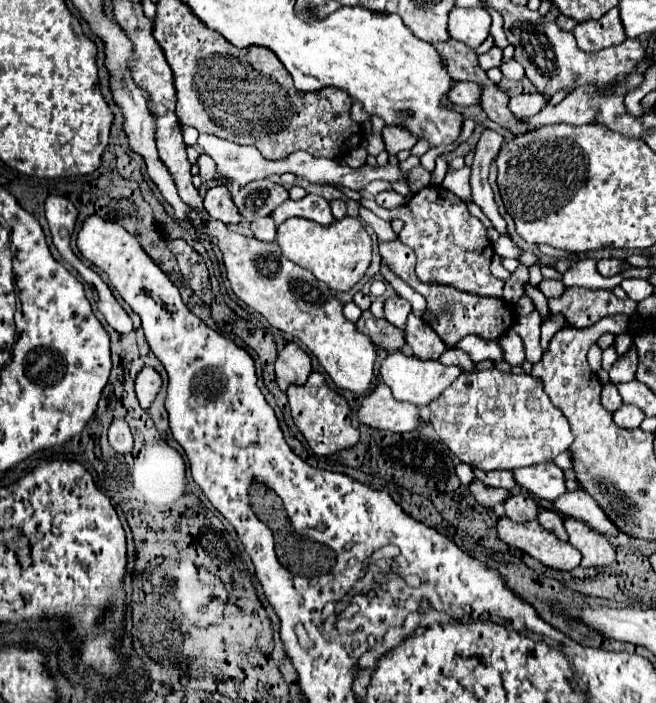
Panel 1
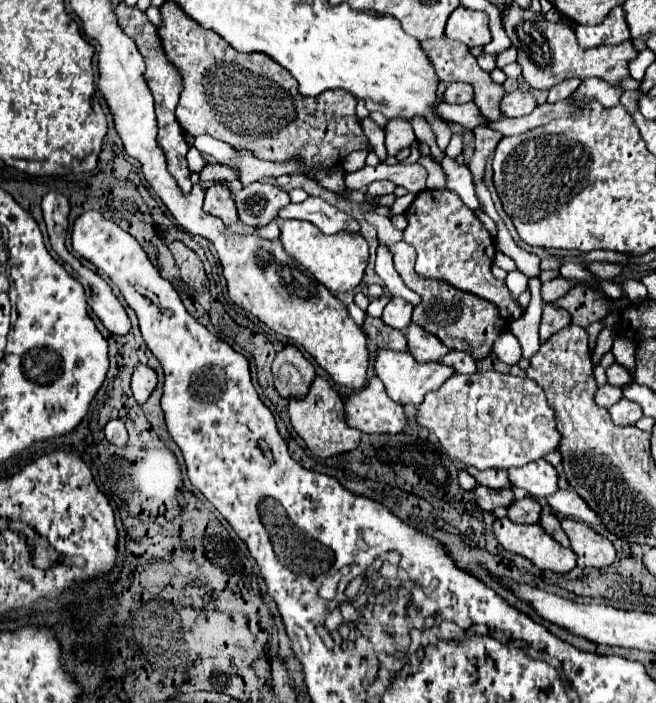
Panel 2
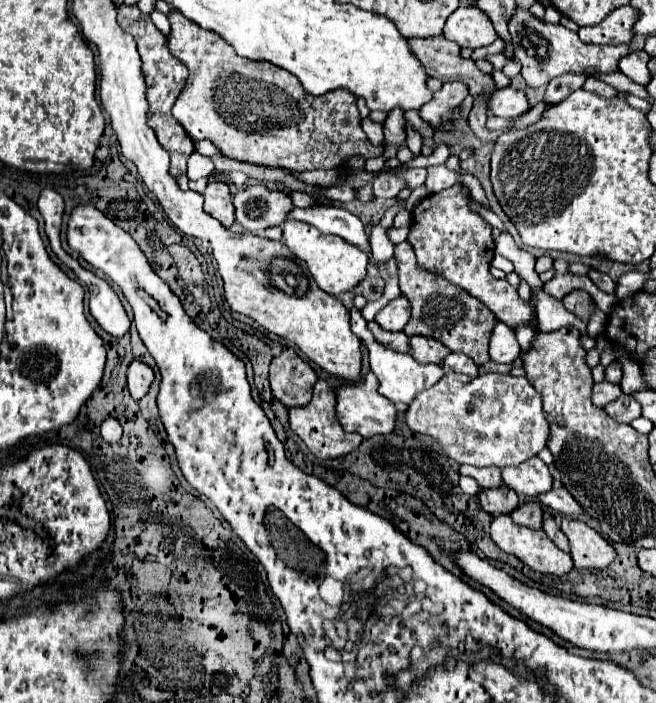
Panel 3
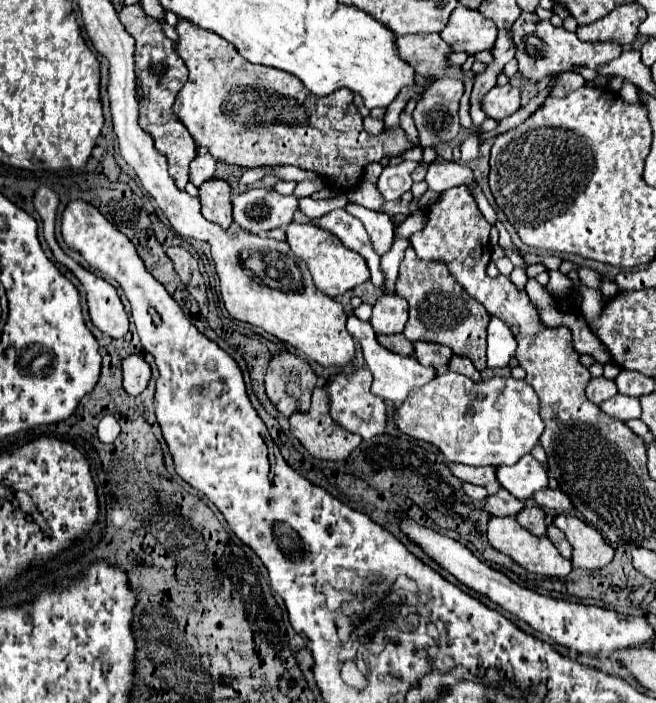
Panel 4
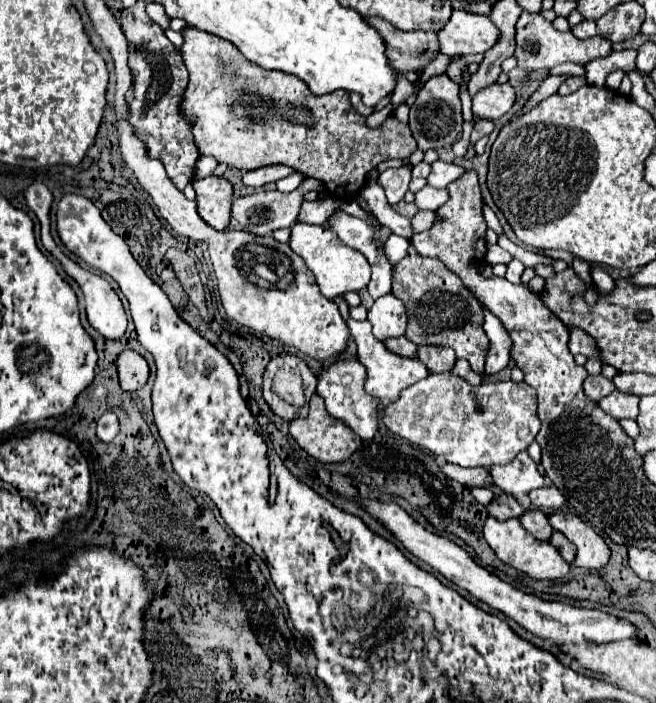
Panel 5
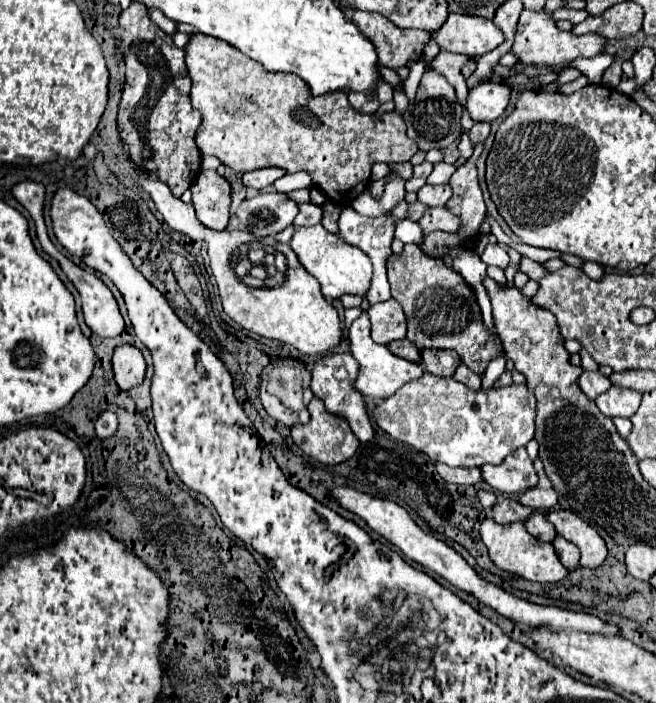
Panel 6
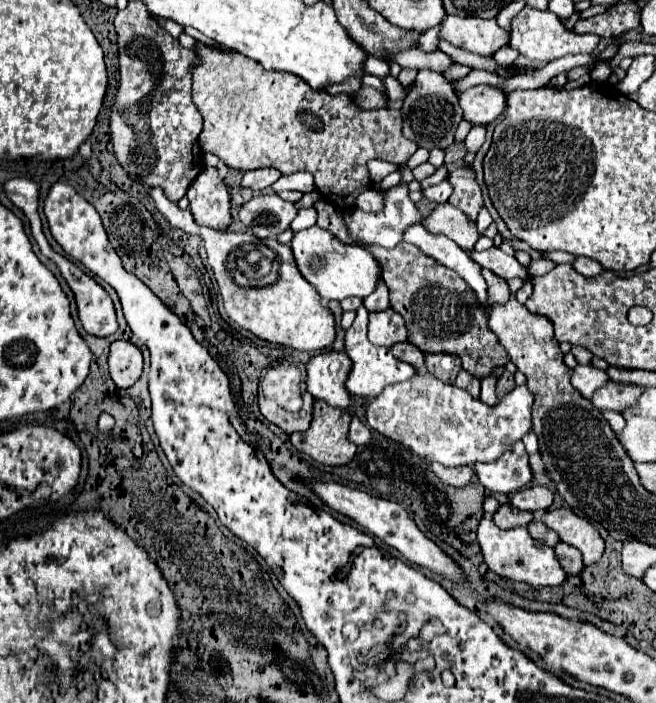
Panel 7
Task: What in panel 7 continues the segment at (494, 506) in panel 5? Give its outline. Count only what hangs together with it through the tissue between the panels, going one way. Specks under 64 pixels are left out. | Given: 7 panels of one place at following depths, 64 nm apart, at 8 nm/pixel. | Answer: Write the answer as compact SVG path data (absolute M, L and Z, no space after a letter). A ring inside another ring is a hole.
M510 504L500 506L500 510L494 514L494 522L502 530L510 530L516 526L528 526L534 520L532 512L514 512Z

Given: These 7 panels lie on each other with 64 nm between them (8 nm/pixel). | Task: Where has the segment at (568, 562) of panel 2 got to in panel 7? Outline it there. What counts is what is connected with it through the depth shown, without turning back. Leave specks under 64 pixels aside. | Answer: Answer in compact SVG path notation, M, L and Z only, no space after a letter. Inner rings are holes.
M486 514L476 528L476 536L478 536L478 544L482 550L484 562L488 564L488 568L494 574L498 574L502 578L526 582L530 586L558 586L566 578L566 572L558 564L554 550L548 548L546 544L540 544L538 540L532 540L532 536L528 534L526 528L500 530L492 522L492 516Z

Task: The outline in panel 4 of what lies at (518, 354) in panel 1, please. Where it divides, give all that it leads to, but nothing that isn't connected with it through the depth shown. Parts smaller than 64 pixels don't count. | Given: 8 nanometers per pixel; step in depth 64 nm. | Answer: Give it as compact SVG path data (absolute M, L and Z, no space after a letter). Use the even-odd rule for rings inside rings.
M490 316L488 322L488 368L502 368L508 366L510 358L514 356L516 340L510 328L500 322L496 316Z

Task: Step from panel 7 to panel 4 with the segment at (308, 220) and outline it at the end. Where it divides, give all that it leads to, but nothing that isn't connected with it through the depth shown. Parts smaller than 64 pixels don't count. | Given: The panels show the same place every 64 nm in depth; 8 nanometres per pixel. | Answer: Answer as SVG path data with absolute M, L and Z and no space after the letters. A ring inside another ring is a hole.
M346 194L342 196L334 196L328 200L312 200L312 198L302 198L300 200L300 212L308 218L308 220L318 220L324 214L336 210L336 208L344 208L344 204L348 204Z

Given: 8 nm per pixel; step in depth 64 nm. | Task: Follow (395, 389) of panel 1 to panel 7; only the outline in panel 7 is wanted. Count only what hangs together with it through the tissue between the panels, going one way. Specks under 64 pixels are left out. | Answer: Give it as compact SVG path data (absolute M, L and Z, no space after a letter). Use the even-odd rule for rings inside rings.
M360 306L356 310L354 324L346 330L346 336L344 336L344 352L352 360L352 368L350 368L350 374L348 374L348 380L346 380L344 386L352 396L374 398L376 394L380 394L384 390L384 386L396 384L400 380L408 380L410 376L416 374L416 370L410 364L404 364L402 360L396 360L388 348L376 348L368 340L366 328L368 328L368 312L364 312L364 306Z

